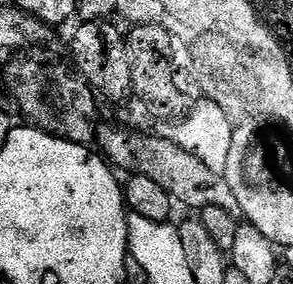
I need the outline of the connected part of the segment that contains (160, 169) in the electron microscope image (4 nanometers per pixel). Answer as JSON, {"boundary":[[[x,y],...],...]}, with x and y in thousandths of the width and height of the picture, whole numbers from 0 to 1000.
{"boundary":[[[345,444],[334,461],[338,504],[352,556],[386,592],[427,588],[437,609],[495,616],[539,637],[539,651],[553,651],[553,665],[567,665],[604,718],[631,715],[659,736],[734,722],[741,736],[771,736],[788,757],[823,754],[812,694],[799,694],[785,637],[771,637],[754,606],[676,567],[662,539],[635,539],[635,525],[594,511],[570,482],[546,479],[543,489],[532,475],[461,475],[423,447]]]}

